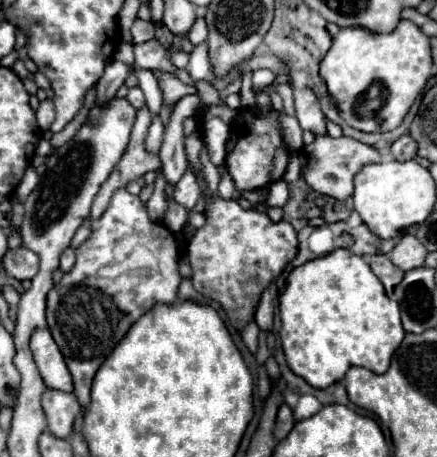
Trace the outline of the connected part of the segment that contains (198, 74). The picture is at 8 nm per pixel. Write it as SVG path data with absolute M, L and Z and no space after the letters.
M207 44L195 46L195 50L191 52L191 60L189 60L189 64L187 64L187 72L189 72L191 78L195 78L195 80L205 80L205 78L211 74L211 62L209 62Z

